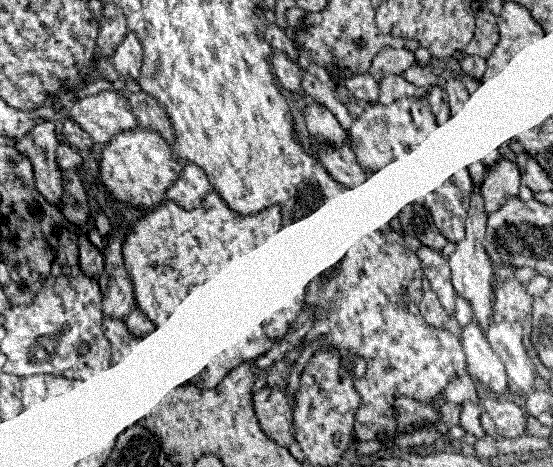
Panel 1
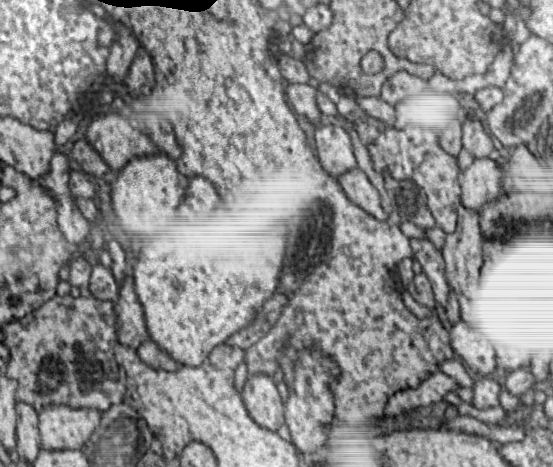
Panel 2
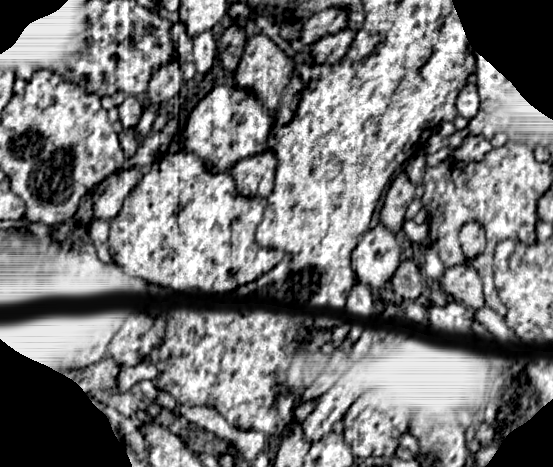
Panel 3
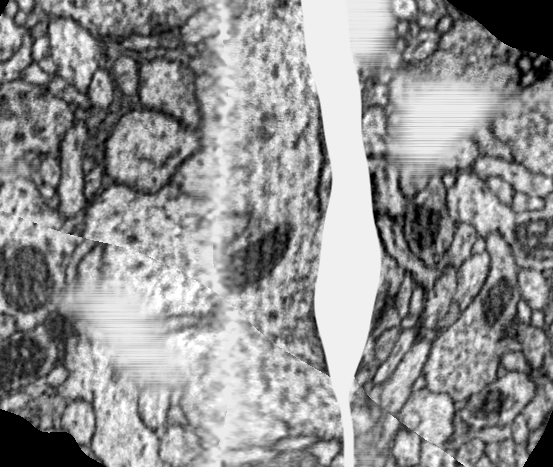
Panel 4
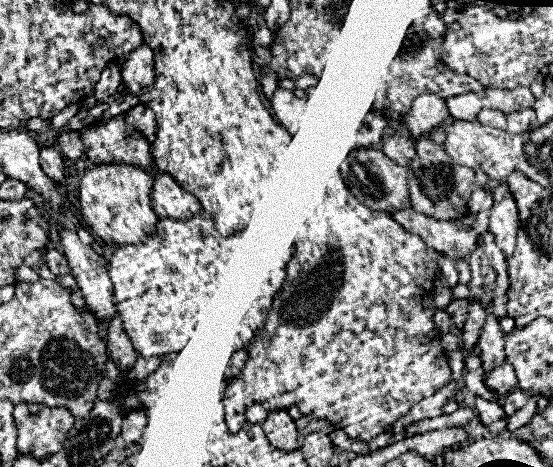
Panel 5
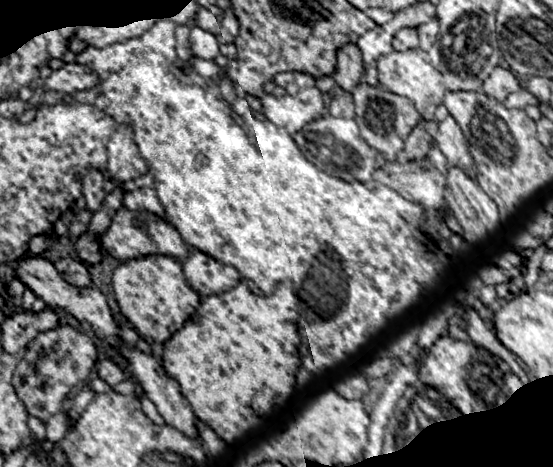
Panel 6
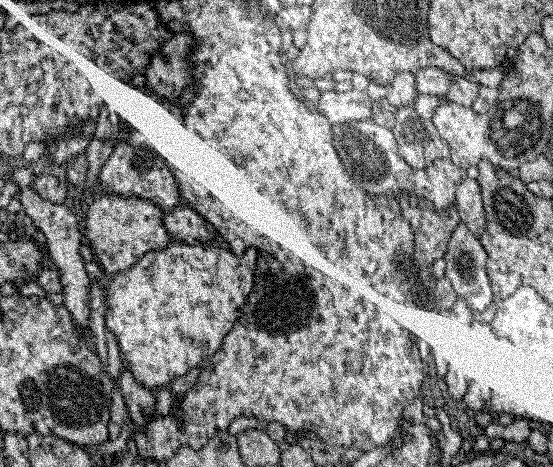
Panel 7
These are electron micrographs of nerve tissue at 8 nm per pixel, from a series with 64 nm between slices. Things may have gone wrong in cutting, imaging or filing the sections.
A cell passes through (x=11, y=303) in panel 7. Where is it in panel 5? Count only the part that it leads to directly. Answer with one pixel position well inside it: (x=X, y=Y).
(x=26, y=274)

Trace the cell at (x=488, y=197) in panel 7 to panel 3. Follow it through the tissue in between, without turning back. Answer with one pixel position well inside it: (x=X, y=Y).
(x=373, y=423)

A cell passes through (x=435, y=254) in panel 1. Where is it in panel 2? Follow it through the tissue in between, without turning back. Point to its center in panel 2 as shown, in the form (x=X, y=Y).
(x=427, y=256)

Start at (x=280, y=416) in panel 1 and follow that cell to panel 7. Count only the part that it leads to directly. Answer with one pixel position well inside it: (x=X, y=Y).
(x=257, y=449)

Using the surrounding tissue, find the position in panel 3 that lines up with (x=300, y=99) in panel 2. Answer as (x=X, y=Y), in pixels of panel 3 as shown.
(x=400, y=188)

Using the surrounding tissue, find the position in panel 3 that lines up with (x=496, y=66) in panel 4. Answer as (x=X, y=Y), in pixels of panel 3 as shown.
(x=524, y=201)

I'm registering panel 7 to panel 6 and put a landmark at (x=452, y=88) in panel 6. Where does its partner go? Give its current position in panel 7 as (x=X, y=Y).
(x=489, y=154)

